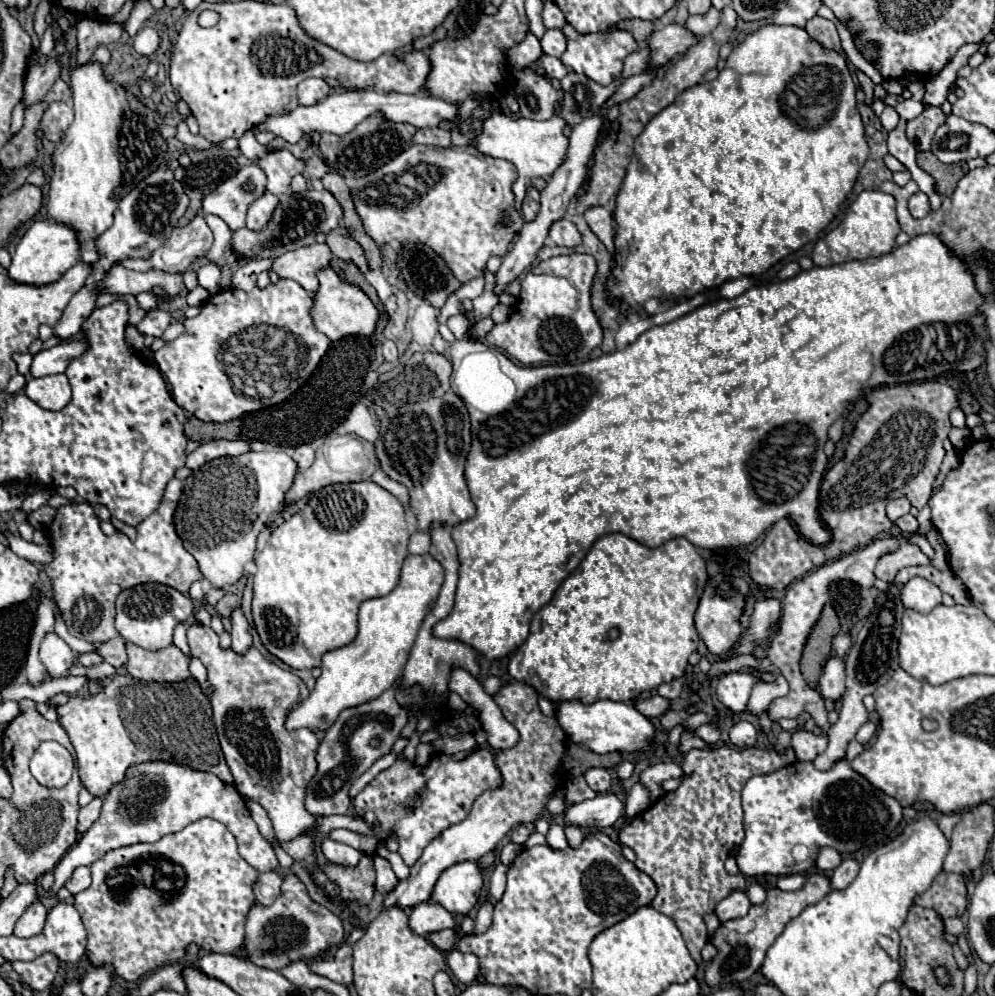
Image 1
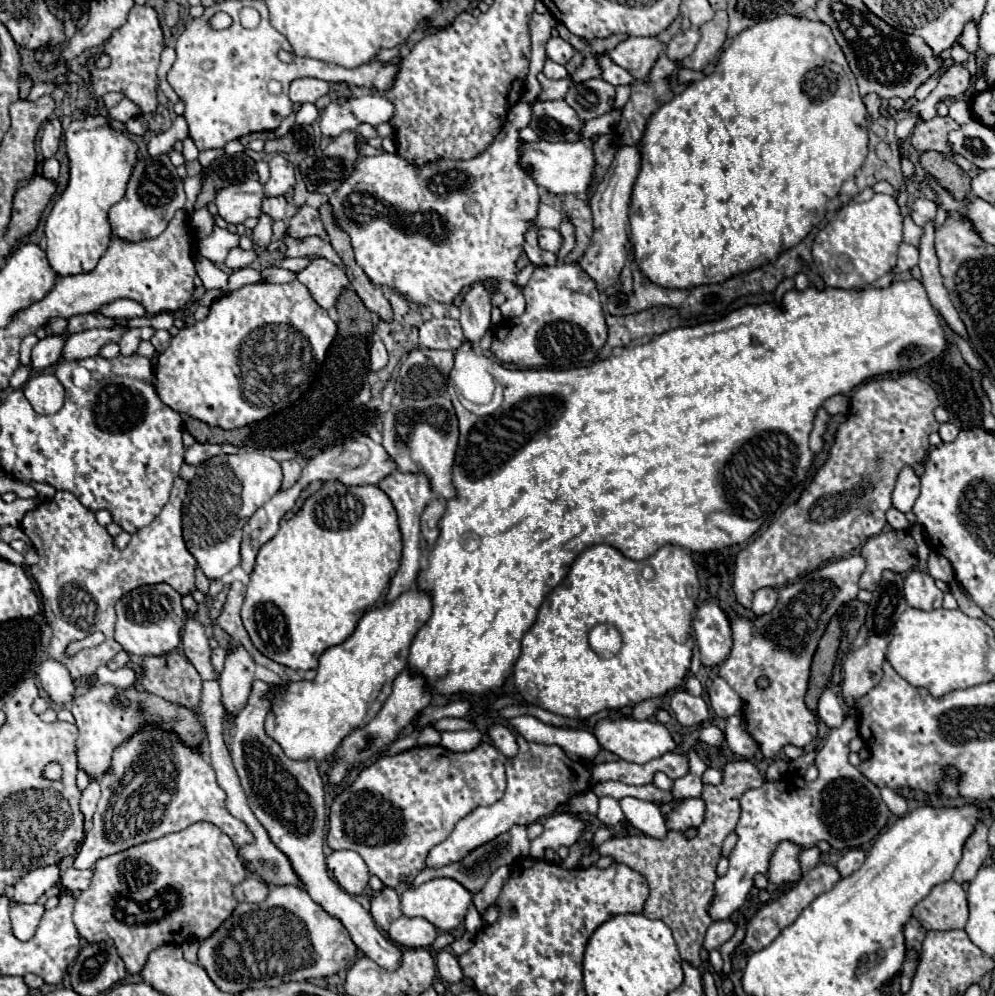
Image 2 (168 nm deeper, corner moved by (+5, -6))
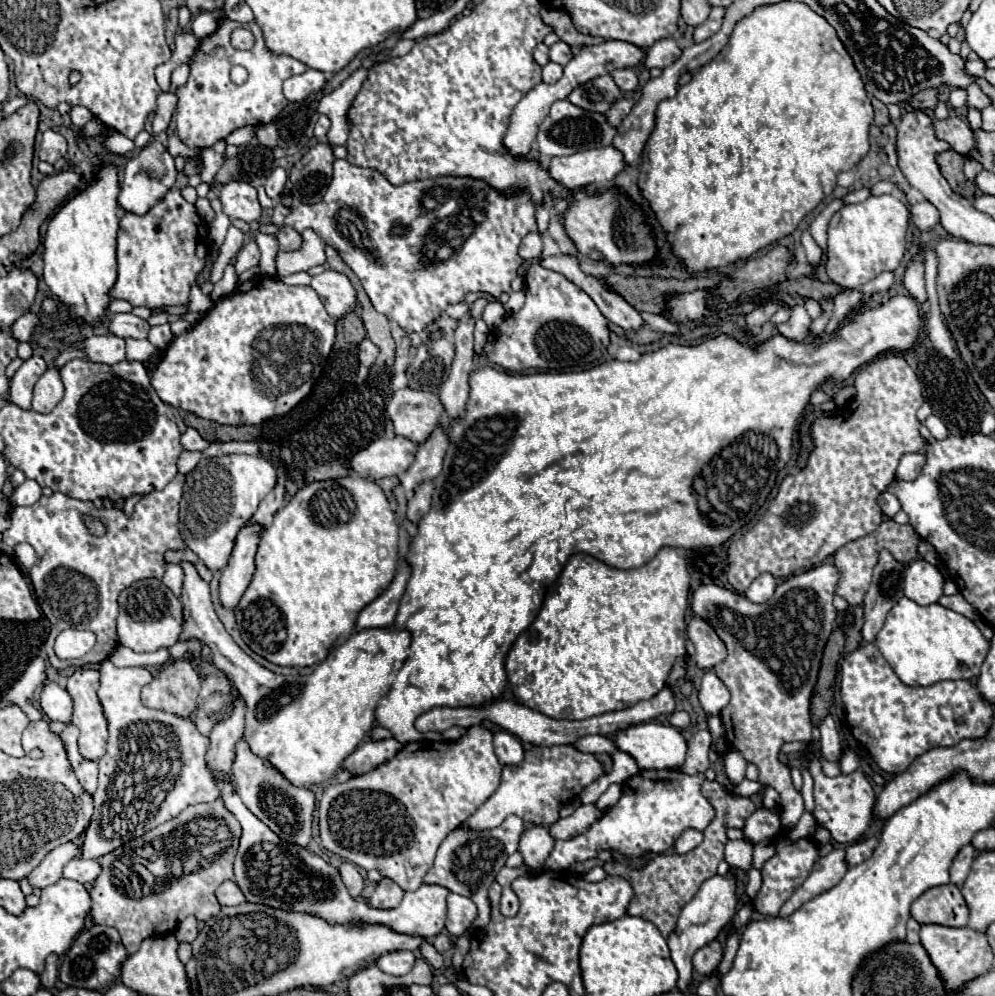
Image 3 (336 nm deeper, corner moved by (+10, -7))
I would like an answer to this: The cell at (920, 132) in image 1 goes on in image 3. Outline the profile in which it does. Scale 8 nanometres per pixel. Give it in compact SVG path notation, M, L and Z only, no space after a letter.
M950 117L944 121L934 121L934 129L936 135L944 141L950 143L950 147L960 153L960 155L968 155L970 149L974 147L974 131L970 129L970 125L958 117Z

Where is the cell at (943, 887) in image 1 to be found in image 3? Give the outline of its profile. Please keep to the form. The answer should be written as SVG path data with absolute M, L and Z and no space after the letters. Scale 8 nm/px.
M952 883L932 887L912 903L912 917L918 923L938 923L948 927L968 925L968 905L960 889Z

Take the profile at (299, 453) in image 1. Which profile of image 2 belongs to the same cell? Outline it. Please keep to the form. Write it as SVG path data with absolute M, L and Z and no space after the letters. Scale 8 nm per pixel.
M285 460L283 462L283 486L281 488L289 488L291 484L295 484L301 476L301 466L297 460Z

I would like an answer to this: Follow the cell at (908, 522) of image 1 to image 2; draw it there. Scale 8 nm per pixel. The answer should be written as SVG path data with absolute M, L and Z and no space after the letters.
M891 508L891 510L887 512L887 522L891 524L893 530L909 530L909 528L911 528L911 524L909 524L907 518L905 518L905 514L899 512L899 510L895 510L895 508Z

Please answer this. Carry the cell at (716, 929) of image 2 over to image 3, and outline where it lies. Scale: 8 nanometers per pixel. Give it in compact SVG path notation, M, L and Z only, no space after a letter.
M712 941L706 947L698 949L696 955L692 957L694 971L698 971L700 975L710 975L718 967L720 959L722 959L722 945L718 941Z

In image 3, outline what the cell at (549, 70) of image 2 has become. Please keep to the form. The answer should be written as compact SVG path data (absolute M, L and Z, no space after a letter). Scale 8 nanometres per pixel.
M552 61L548 65L544 65L544 69L542 69L542 81L544 83L556 83L560 77L562 77L562 65L552 63Z

